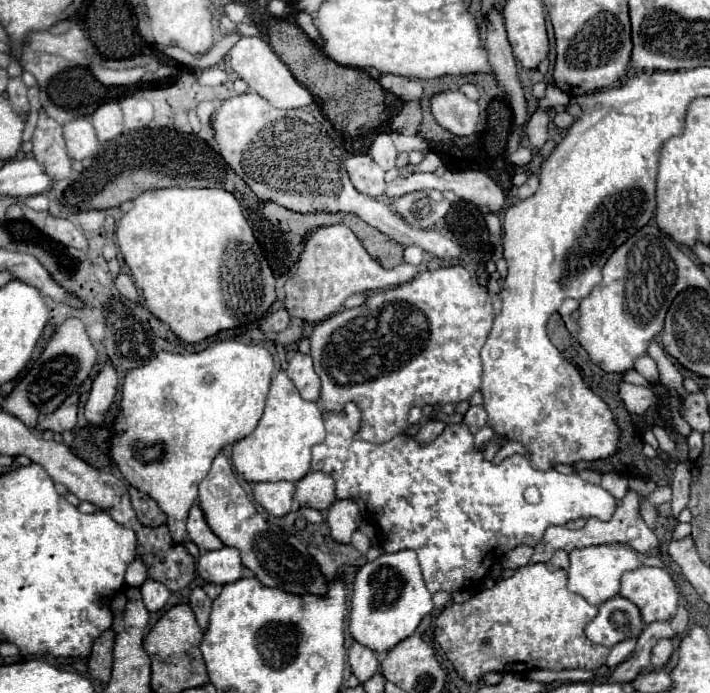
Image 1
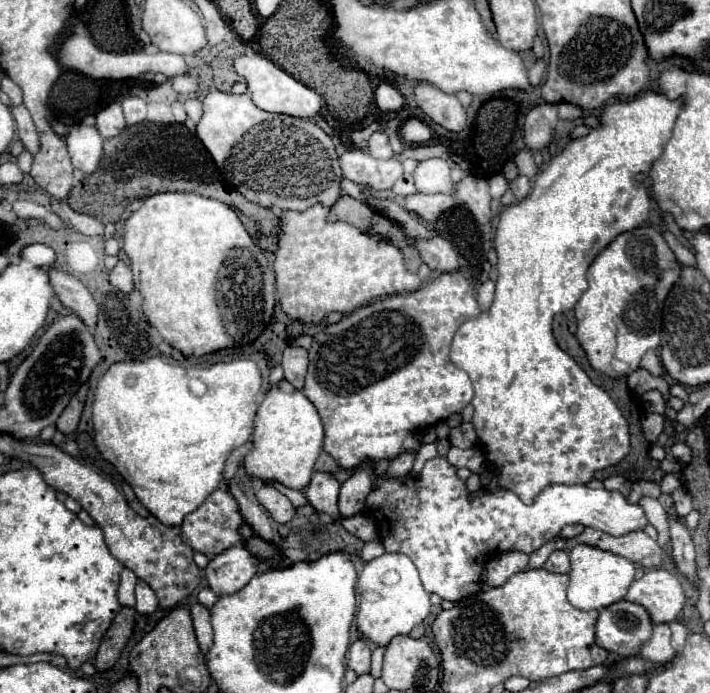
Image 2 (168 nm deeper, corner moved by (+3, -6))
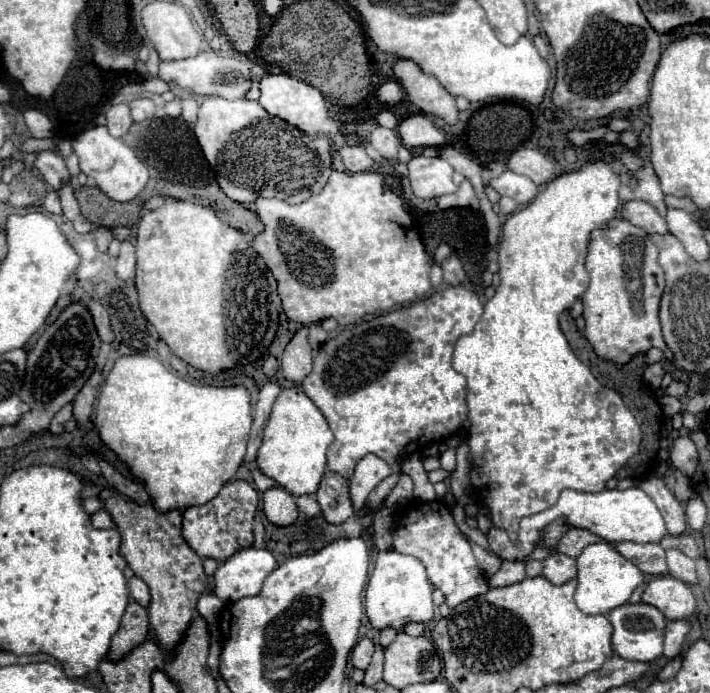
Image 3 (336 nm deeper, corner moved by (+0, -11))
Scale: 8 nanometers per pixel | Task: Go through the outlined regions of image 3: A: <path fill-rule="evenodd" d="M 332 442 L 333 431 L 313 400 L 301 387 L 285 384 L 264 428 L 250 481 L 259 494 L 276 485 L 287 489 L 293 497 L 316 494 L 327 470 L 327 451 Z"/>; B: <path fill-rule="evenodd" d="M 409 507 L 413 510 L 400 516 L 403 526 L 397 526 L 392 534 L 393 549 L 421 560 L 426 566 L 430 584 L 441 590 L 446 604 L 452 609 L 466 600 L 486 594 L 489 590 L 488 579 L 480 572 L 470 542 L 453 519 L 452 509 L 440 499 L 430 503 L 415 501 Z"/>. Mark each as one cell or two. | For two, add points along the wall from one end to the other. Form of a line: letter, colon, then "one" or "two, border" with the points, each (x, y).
A: two, border (254, 466), (257, 466), (277, 484)
B: one

